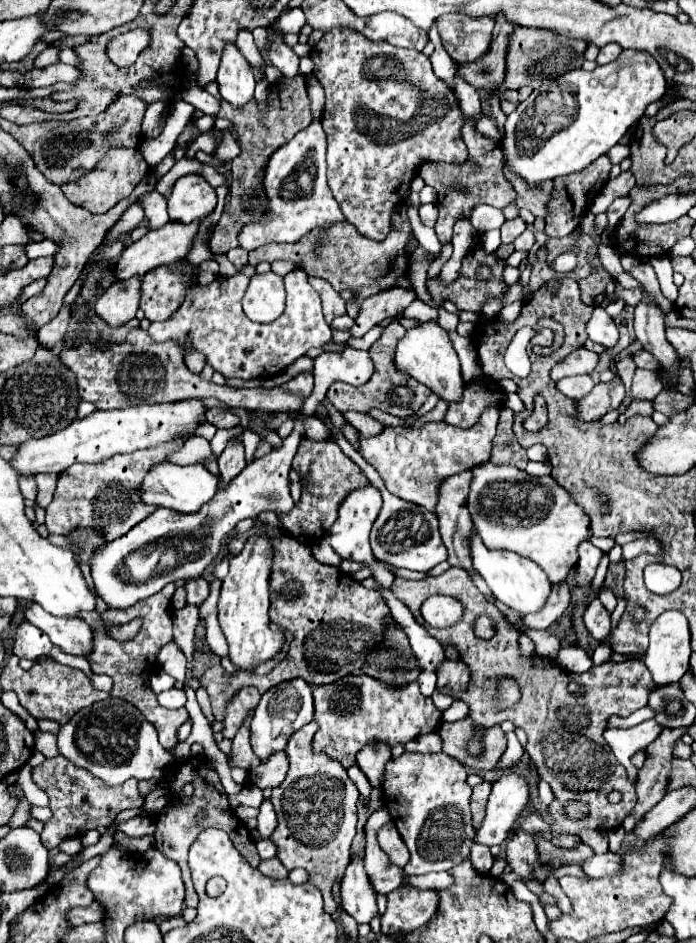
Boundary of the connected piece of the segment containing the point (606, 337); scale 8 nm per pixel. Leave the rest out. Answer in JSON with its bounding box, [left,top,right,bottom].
[587,306,619,348]

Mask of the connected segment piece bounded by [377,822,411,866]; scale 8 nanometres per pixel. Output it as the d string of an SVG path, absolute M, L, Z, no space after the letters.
M387 822L379 832L377 832L377 842L379 846L387 852L387 856L391 858L391 862L395 866L405 866L409 862L409 850L403 842L403 838L399 838L399 832L395 830L393 822Z

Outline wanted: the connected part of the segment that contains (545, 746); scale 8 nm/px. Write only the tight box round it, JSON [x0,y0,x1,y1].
[391,568,653,834]

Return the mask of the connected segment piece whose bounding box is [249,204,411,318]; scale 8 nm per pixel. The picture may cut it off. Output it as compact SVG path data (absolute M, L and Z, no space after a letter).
M397 206L391 216L392 230L387 234L383 242L369 240L351 226L351 222L339 222L331 226L319 226L319 230L311 230L311 234L305 234L299 242L293 244L267 244L263 248L257 248L249 252L249 264L257 266L259 262L275 262L275 260L287 260L301 270L305 270L309 276L319 276L331 282L331 286L337 292L351 290L354 296L346 303L346 313L356 318L362 302L375 294L393 286L401 278L407 276L407 262L409 253L407 244L411 240L411 224L407 218L405 206Z

